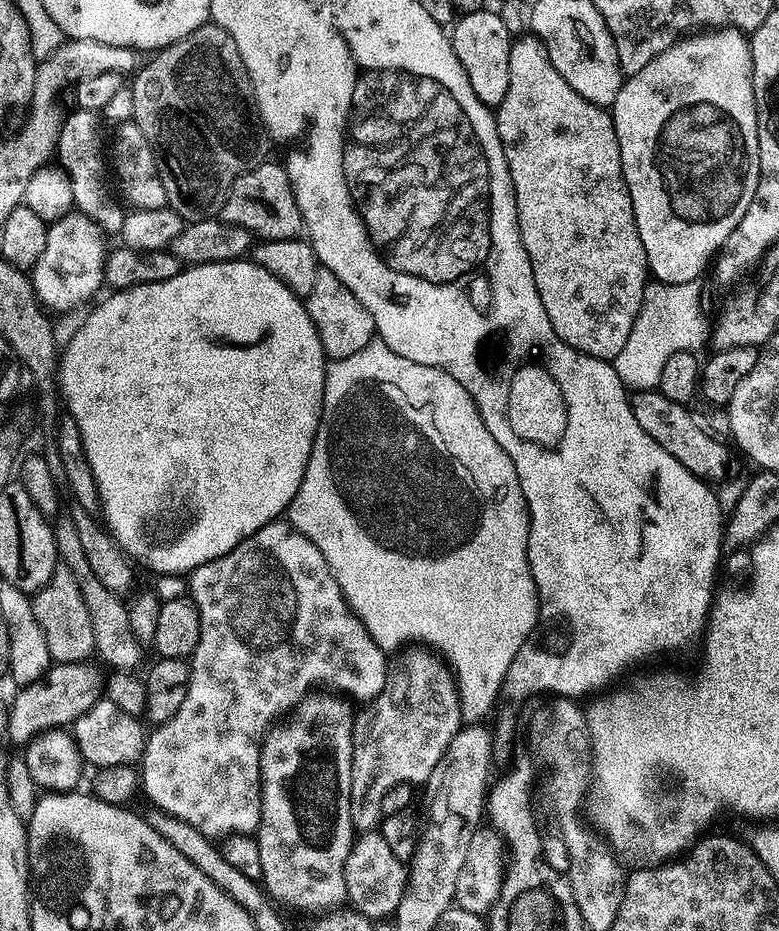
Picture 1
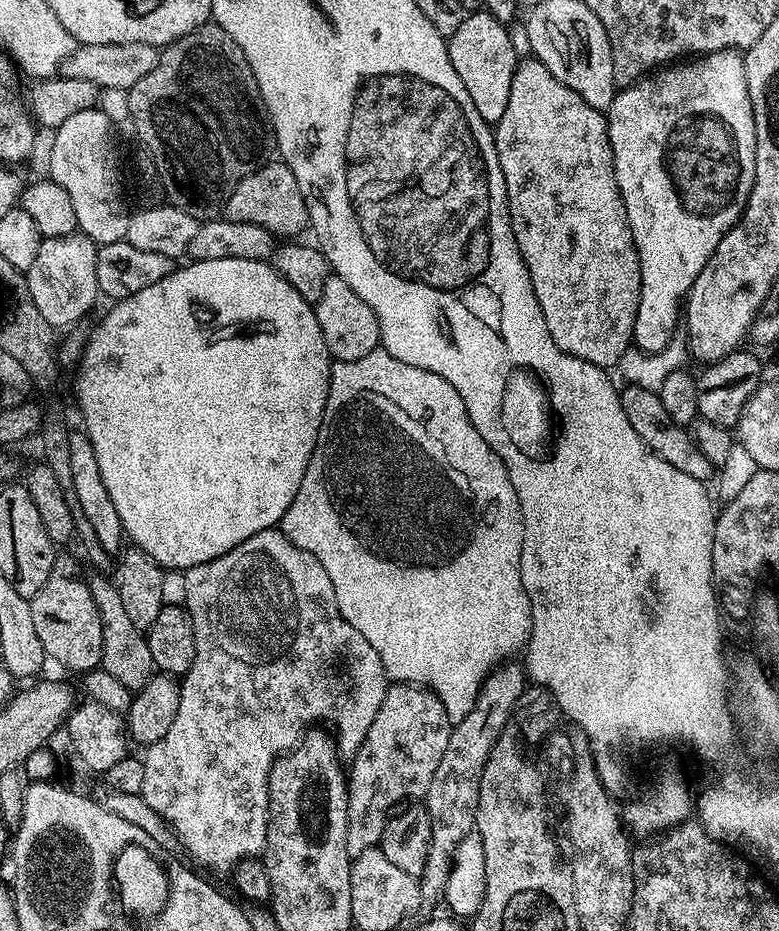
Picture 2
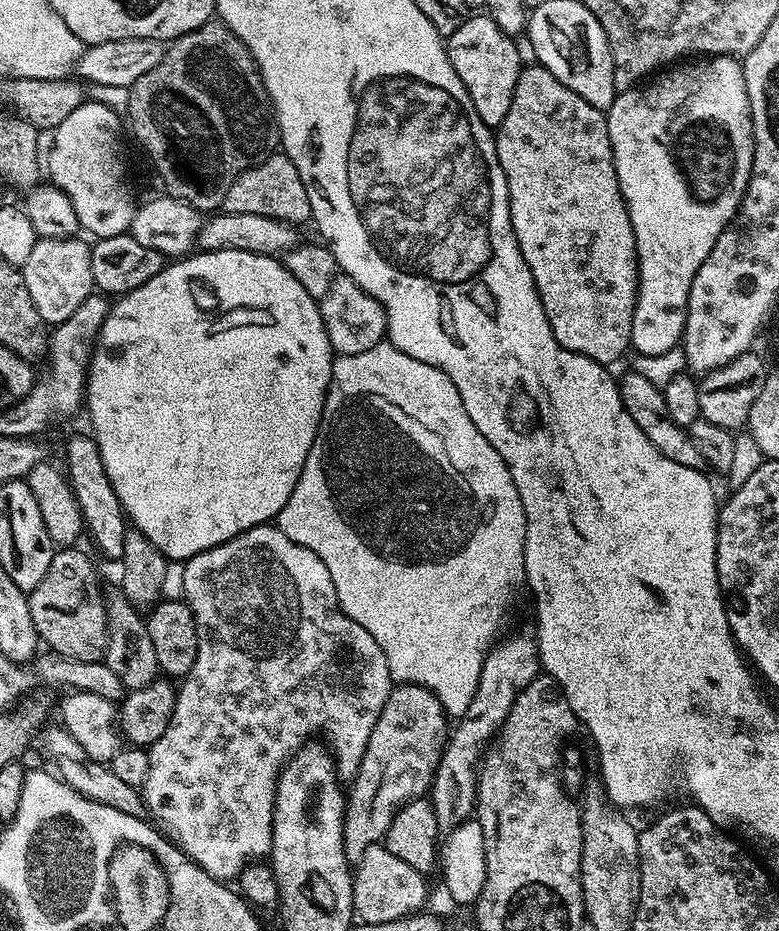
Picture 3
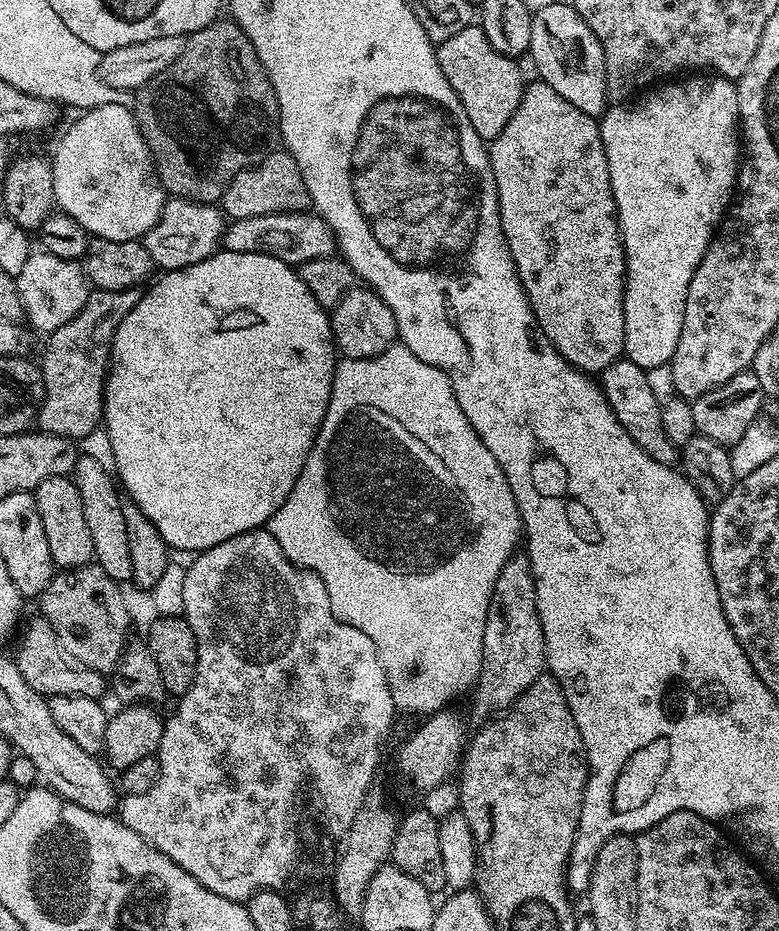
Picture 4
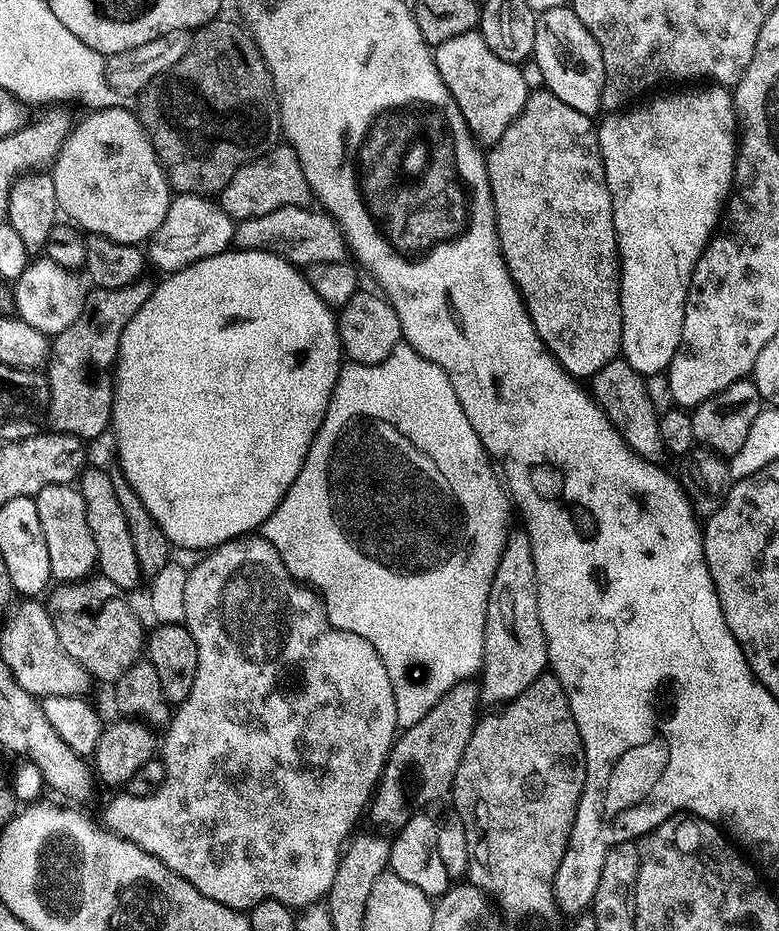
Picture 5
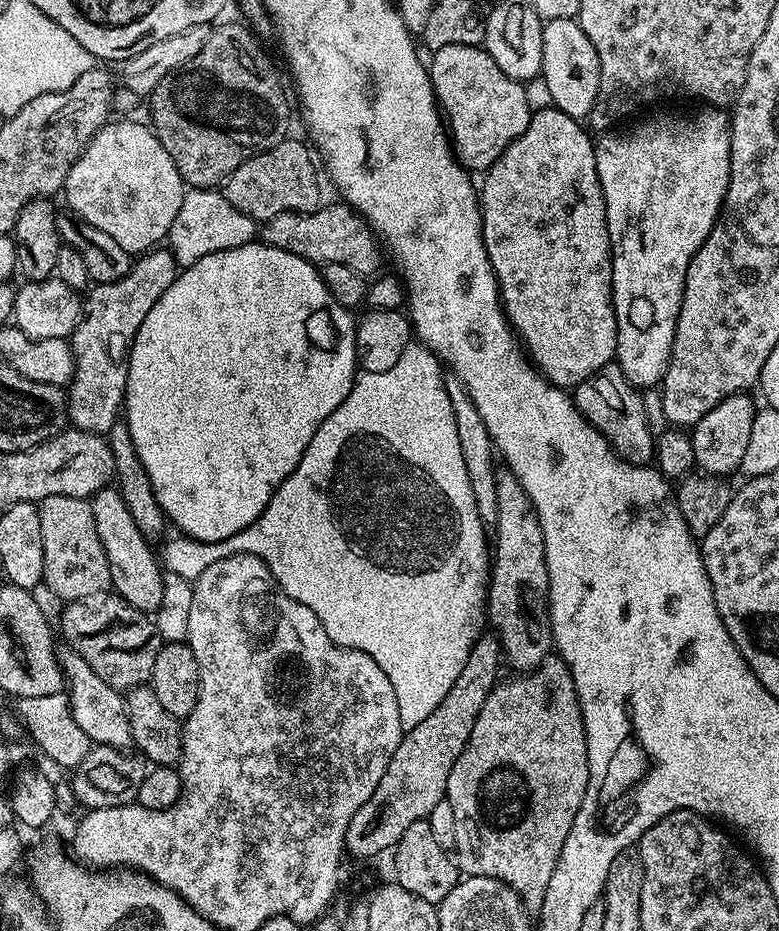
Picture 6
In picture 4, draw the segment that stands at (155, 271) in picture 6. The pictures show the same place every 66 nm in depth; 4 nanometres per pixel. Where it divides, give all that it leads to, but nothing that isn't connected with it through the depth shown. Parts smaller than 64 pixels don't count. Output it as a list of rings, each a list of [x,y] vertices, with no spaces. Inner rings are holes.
[[[140,288],[126,290],[89,291],[86,302],[70,322],[58,326],[47,333],[44,344],[44,357],[38,360],[40,377],[44,379],[44,401],[36,415],[39,431],[49,432],[52,436],[66,436],[73,442],[80,442],[83,436],[101,427],[104,418],[104,385],[108,374],[108,361],[112,355],[112,339],[126,314],[138,306],[142,292]]]

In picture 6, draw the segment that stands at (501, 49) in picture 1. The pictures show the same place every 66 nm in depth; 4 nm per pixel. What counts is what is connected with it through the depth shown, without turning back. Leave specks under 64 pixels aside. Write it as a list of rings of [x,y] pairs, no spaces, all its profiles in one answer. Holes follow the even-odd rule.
[[[442,46],[442,50],[431,53],[427,65],[428,75],[432,78],[432,89],[436,91],[436,102],[446,121],[446,127],[452,137],[457,161],[465,169],[477,174],[483,173],[495,160],[508,149],[508,144],[514,142],[526,130],[532,120],[533,110],[527,105],[525,85],[521,81],[510,78],[498,70],[498,62],[490,58],[483,47]]]

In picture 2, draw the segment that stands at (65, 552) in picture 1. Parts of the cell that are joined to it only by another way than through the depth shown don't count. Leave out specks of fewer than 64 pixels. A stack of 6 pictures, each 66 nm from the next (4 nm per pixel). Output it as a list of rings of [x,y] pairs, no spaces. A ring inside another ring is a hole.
[[[85,567],[83,578],[90,588],[90,598],[94,598],[94,606],[98,608],[98,618],[102,618],[102,658],[100,659],[103,671],[114,674],[122,686],[139,690],[146,686],[146,682],[154,674],[154,665],[151,660],[150,646],[147,635],[129,616],[122,603],[122,594],[118,594],[115,583],[104,577],[105,573],[99,568]]]

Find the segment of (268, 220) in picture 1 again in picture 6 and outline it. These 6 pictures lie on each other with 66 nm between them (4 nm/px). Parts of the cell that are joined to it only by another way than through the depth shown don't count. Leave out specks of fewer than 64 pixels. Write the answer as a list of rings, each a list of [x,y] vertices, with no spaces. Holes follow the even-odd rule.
[[[285,138],[278,142],[278,146],[257,156],[251,156],[249,160],[242,162],[242,166],[238,166],[238,170],[234,170],[234,174],[228,176],[222,185],[222,191],[226,202],[230,202],[234,210],[242,210],[242,214],[246,214],[251,220],[263,222],[283,212],[312,212],[315,208],[321,207],[320,180],[316,177],[318,164],[314,159],[313,149],[303,139],[292,139]]]

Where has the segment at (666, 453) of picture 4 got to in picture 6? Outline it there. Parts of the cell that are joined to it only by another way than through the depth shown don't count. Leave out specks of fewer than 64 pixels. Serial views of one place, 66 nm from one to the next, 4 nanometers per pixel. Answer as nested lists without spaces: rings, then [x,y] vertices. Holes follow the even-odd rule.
[[[613,362],[602,366],[586,382],[577,384],[574,389],[576,409],[607,438],[617,456],[628,464],[648,466],[653,463],[656,454],[654,434],[646,418],[646,406],[643,395],[624,376],[620,365]]]

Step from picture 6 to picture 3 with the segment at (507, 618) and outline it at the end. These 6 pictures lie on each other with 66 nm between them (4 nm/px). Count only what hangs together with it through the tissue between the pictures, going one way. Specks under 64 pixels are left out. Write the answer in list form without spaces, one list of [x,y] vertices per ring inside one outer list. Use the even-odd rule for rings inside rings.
[[[531,635],[512,636],[509,640],[501,639],[489,652],[482,666],[482,674],[478,678],[478,690],[474,690],[474,698],[466,710],[466,714],[455,721],[450,735],[440,754],[440,765],[436,768],[436,777],[432,780],[430,789],[430,803],[441,833],[453,832],[459,824],[464,823],[476,811],[476,778],[481,759],[500,730],[500,725],[510,714],[516,696],[531,680],[538,676],[538,657],[536,655],[536,642]]]

